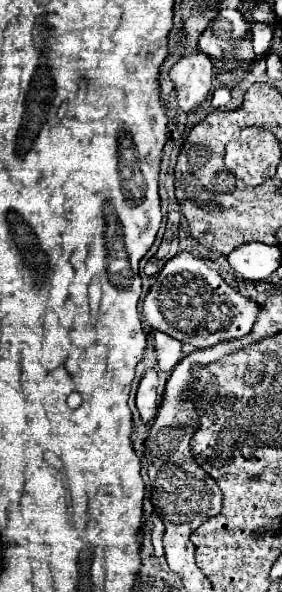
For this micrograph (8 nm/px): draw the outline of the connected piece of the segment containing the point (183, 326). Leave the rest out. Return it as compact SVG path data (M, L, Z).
M186 251L178 253L164 265L144 299L144 319L154 331L164 331L180 343L188 343L198 349L248 335L258 313L258 303L240 295L200 257Z

